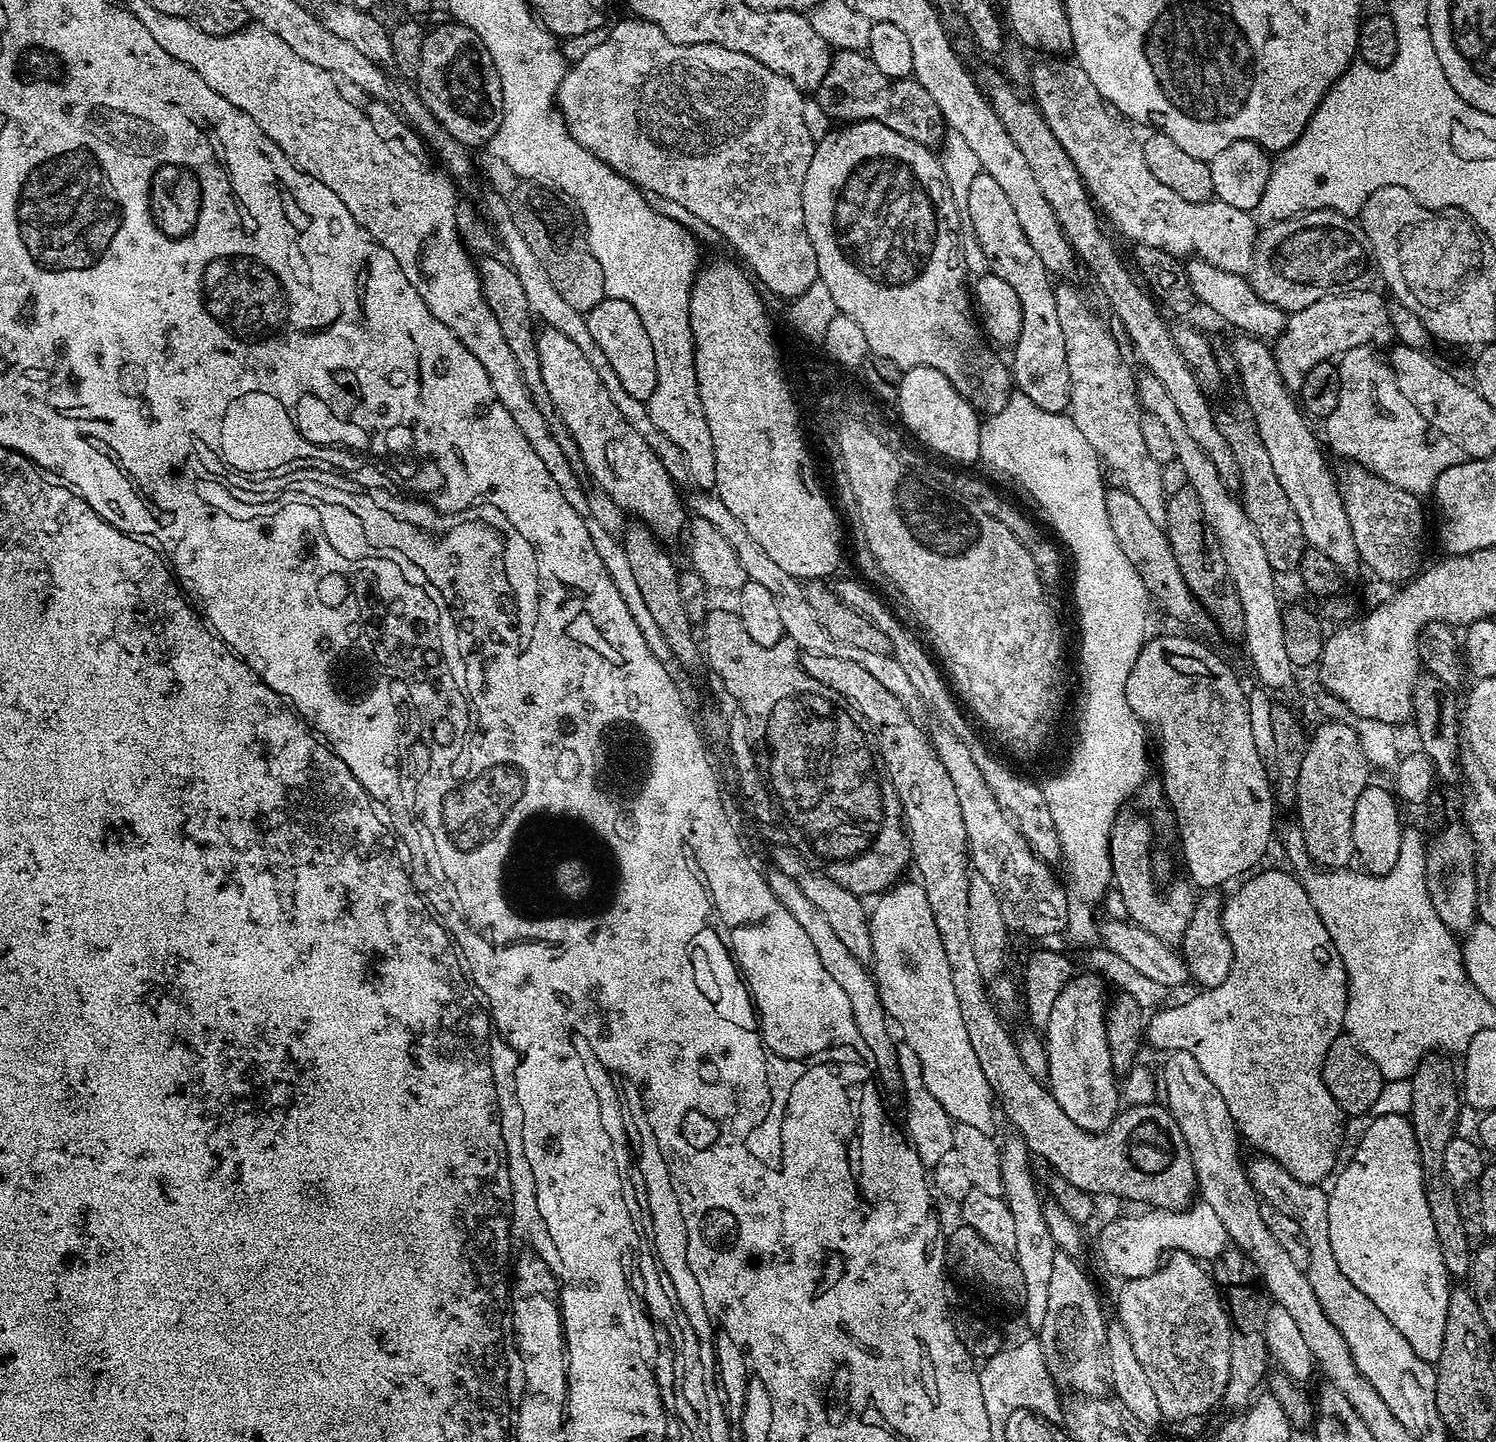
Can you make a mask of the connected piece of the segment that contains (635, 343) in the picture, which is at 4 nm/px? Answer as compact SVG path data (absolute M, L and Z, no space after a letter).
M606 298L591 308L586 317L591 337L598 342L609 366L618 374L621 388L633 398L648 401L658 382L658 370L654 366L654 345L650 342L650 334L646 334L646 326L642 326L642 318L638 318L638 310L634 310L630 302Z

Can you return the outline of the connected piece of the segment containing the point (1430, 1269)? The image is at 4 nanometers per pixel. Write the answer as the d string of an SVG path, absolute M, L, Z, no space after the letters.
M1390 1114L1369 1121L1368 1129L1357 1142L1348 1165L1344 1169L1341 1167L1331 1181L1332 1188L1328 1192L1330 1250L1334 1250L1338 1270L1342 1270L1342 1274L1346 1274L1346 1278L1350 1278L1350 1282L1354 1282L1354 1286L1358 1286L1358 1290L1362 1290L1362 1294L1366 1294L1366 1298L1370 1298L1370 1302L1390 1318L1390 1322L1394 1322L1398 1334L1402 1334L1410 1344L1410 1350L1414 1350L1418 1358L1435 1362L1442 1354L1442 1334L1446 1334L1450 1277L1442 1262L1442 1250L1438 1250L1438 1234L1434 1234L1430 1206L1426 1206L1418 1142L1408 1116Z

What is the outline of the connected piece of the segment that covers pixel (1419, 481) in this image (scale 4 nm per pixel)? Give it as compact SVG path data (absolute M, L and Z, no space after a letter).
M1371 347L1352 348L1339 357L1341 393L1338 394L1338 406L1334 412L1323 421L1324 432L1328 435L1328 444L1340 456L1348 460L1357 460L1357 465L1363 466L1369 473L1380 477L1393 489L1413 494L1426 494L1433 491L1436 479L1444 470L1461 459L1462 453L1451 442L1431 444L1428 441L1430 429L1406 397L1396 385L1396 375L1383 359L1372 353Z

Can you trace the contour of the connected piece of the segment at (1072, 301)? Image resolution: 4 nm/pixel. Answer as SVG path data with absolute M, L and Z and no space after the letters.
M1060 282L1055 285L1056 305L1058 306L1058 322L1062 326L1062 342L1066 342L1066 366L1070 370L1070 402L1068 412L1074 426L1082 430L1082 435L1099 455L1103 467L1117 476L1119 487L1127 490L1131 496L1150 514L1154 522L1164 524L1168 496L1163 486L1163 467L1154 460L1150 450L1146 450L1146 442L1142 439L1142 409L1140 396L1136 392L1137 373L1132 373L1116 336L1096 317L1096 312L1084 301L1084 296L1072 282Z

